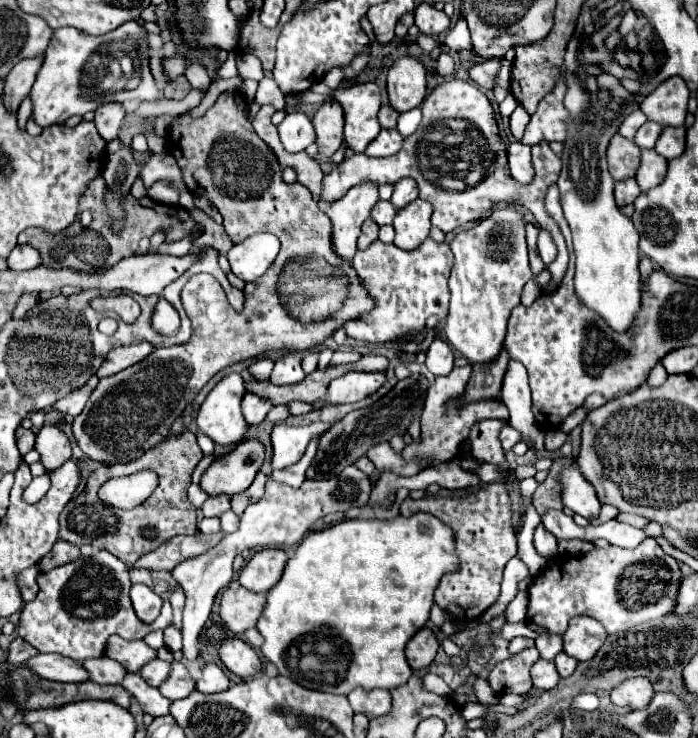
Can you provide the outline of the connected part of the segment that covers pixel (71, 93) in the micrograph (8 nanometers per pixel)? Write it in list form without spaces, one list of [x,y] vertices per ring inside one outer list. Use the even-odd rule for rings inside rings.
[[[125,22],[123,26],[119,26],[113,32],[107,32],[103,36],[87,36],[77,28],[59,28],[55,30],[47,50],[45,50],[45,58],[43,58],[43,66],[37,72],[37,80],[29,92],[29,98],[33,102],[33,112],[31,118],[41,126],[51,126],[51,124],[63,124],[67,118],[75,116],[75,114],[85,114],[85,112],[95,112],[99,108],[99,104],[103,102],[127,102],[127,100],[159,100],[163,96],[163,92],[159,90],[159,86],[155,86],[155,80],[149,72],[149,54],[147,54],[147,40],[145,40],[147,32],[137,24],[137,22]],[[125,38],[135,40],[135,44],[139,44],[139,74],[141,74],[141,82],[139,88],[135,90],[127,90],[127,92],[115,92],[115,94],[91,94],[87,88],[81,86],[81,72],[83,72],[83,64],[89,60],[89,56],[93,52],[99,50],[99,46],[109,44],[109,42],[121,42]]]

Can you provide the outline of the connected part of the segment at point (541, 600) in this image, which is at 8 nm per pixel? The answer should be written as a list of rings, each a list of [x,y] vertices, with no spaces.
[[[653,538],[641,542],[635,550],[609,546],[593,548],[583,556],[553,558],[529,588],[527,618],[545,626],[551,634],[563,634],[575,616],[599,620],[609,634],[627,632],[637,624],[669,614],[675,606],[681,578],[677,560],[667,556]]]

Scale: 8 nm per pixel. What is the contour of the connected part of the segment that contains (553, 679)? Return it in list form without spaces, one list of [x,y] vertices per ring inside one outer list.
[[[537,660],[531,668],[531,678],[533,678],[533,686],[539,690],[551,690],[555,688],[555,684],[559,682],[559,672],[555,668],[553,662],[547,660]]]

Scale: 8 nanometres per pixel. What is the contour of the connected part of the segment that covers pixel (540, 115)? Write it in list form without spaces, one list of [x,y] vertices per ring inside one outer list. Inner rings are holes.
[[[563,76],[557,80],[557,86],[551,94],[547,94],[541,102],[537,112],[531,116],[531,122],[525,130],[523,144],[535,146],[539,142],[553,142],[559,140],[563,142],[567,132],[565,132],[565,118],[567,110],[563,106],[563,96],[565,96],[565,82]]]

